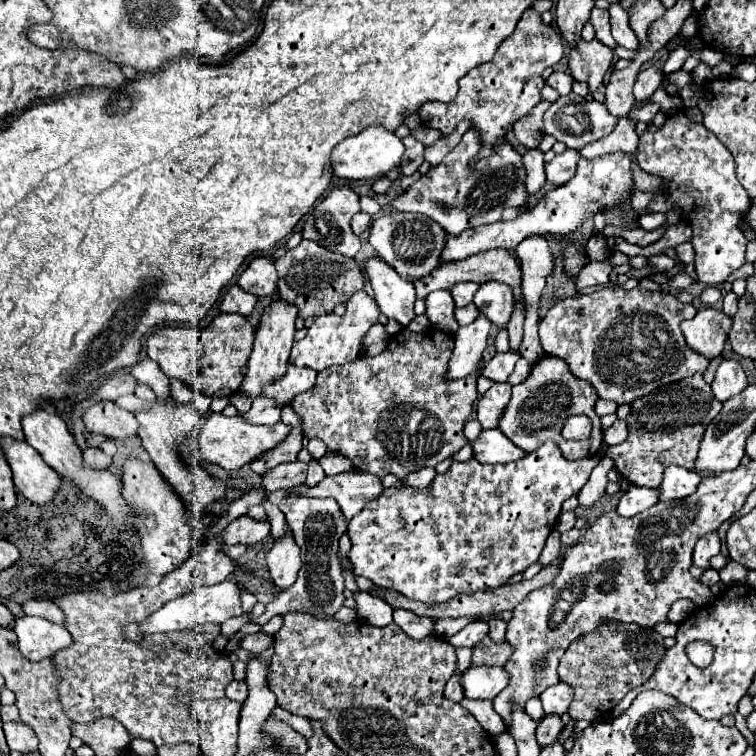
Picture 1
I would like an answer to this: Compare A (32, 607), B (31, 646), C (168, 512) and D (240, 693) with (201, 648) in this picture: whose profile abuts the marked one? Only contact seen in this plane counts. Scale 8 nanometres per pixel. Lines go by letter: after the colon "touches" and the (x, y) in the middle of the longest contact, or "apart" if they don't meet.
A: touches (61, 609)
B: touches (71, 637)
C: touches (178, 566)
D: touches (227, 687)

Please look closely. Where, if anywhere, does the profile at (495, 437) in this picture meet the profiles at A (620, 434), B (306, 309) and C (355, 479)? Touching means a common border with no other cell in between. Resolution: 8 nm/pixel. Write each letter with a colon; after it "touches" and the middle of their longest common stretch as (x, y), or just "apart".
A: apart
B: apart
C: apart

